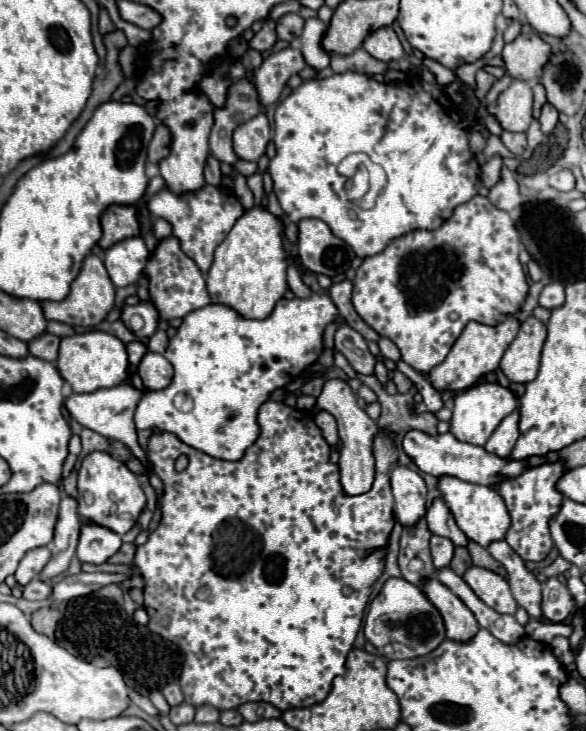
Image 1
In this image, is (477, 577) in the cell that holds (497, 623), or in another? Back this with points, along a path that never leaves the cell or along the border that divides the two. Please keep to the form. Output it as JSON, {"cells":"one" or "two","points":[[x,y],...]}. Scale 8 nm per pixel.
{"cells":"two","points":[[463,577],[464,582],[470,586],[474,594],[484,604],[490,606],[492,610],[495,610],[498,614],[514,615]]}

